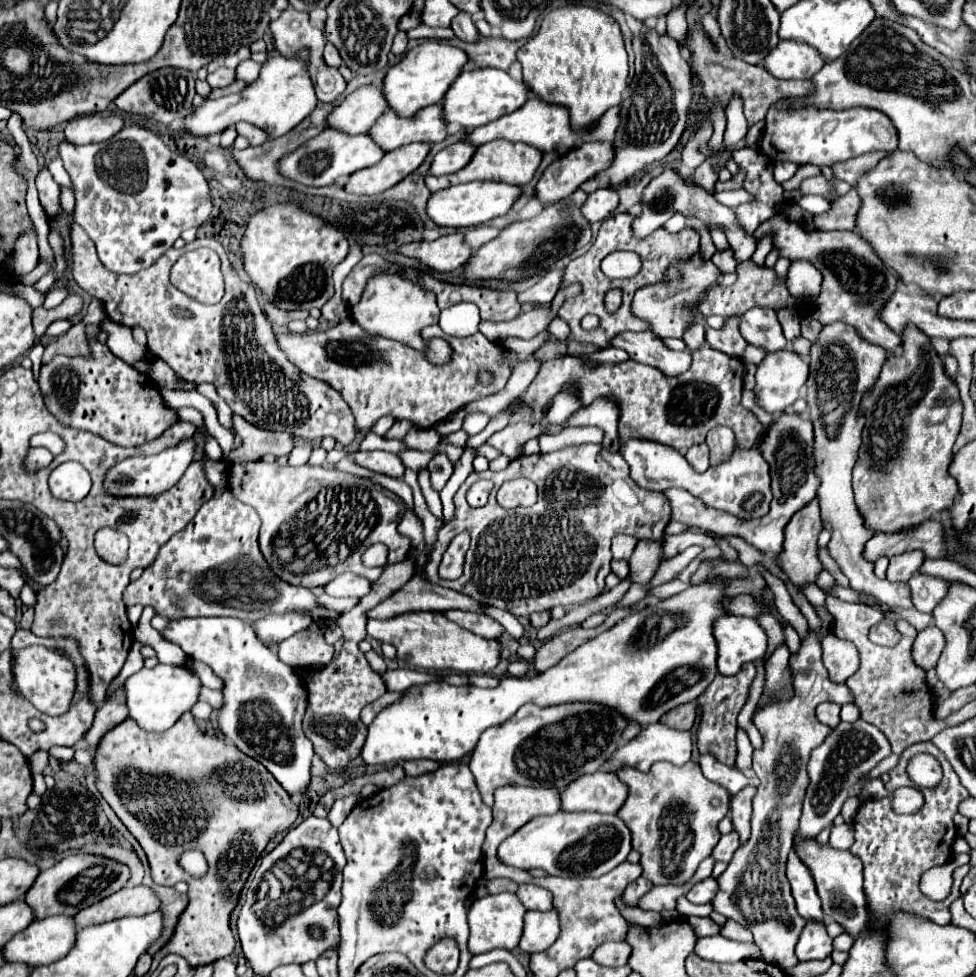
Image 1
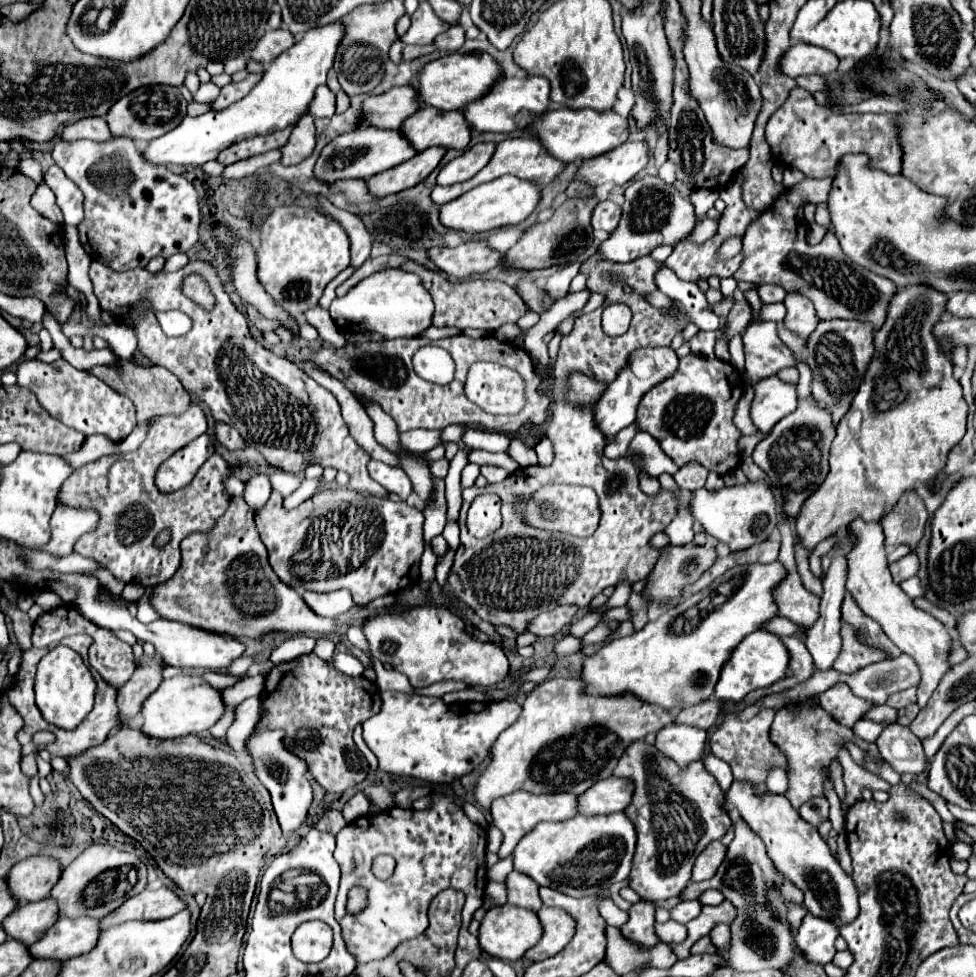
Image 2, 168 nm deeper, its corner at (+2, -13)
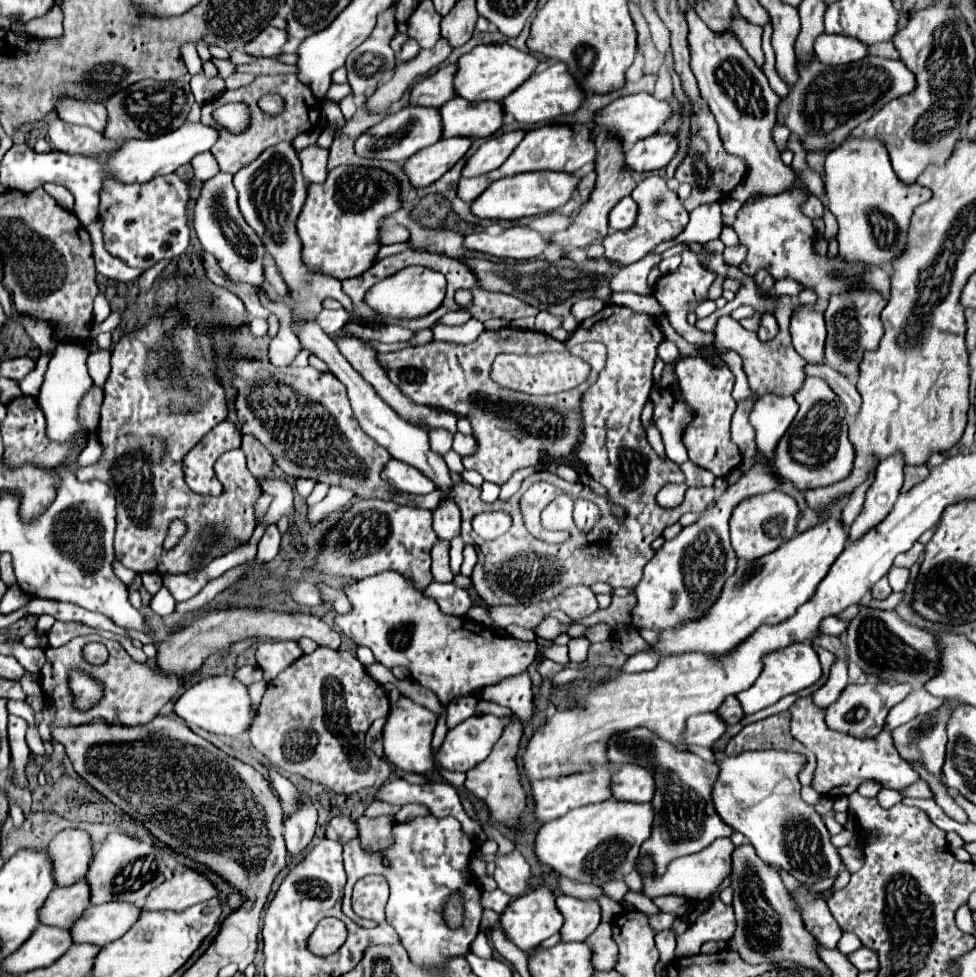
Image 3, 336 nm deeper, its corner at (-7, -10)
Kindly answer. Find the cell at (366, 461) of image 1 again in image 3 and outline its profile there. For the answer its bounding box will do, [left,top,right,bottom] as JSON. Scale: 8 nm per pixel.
[381,458,435,494]

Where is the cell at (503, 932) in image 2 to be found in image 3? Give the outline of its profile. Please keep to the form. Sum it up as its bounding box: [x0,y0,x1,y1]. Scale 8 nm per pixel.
[501,886,563,952]

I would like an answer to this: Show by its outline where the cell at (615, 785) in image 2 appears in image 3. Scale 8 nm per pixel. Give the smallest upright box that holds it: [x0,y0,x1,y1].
[611,764,655,802]

